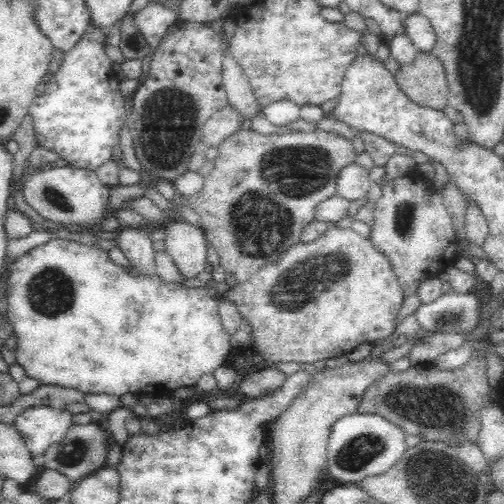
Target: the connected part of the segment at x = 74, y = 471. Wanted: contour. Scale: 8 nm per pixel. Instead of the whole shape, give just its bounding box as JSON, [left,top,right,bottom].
[44,423,109,483]

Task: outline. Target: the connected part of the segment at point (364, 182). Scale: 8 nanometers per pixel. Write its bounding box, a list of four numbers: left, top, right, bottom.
[336,163,371,201]

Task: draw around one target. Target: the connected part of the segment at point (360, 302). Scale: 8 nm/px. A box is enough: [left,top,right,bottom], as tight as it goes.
[223,227,404,365]

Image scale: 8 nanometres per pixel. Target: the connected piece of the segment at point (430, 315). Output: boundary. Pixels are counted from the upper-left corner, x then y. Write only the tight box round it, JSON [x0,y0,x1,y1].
[415,290,482,333]

